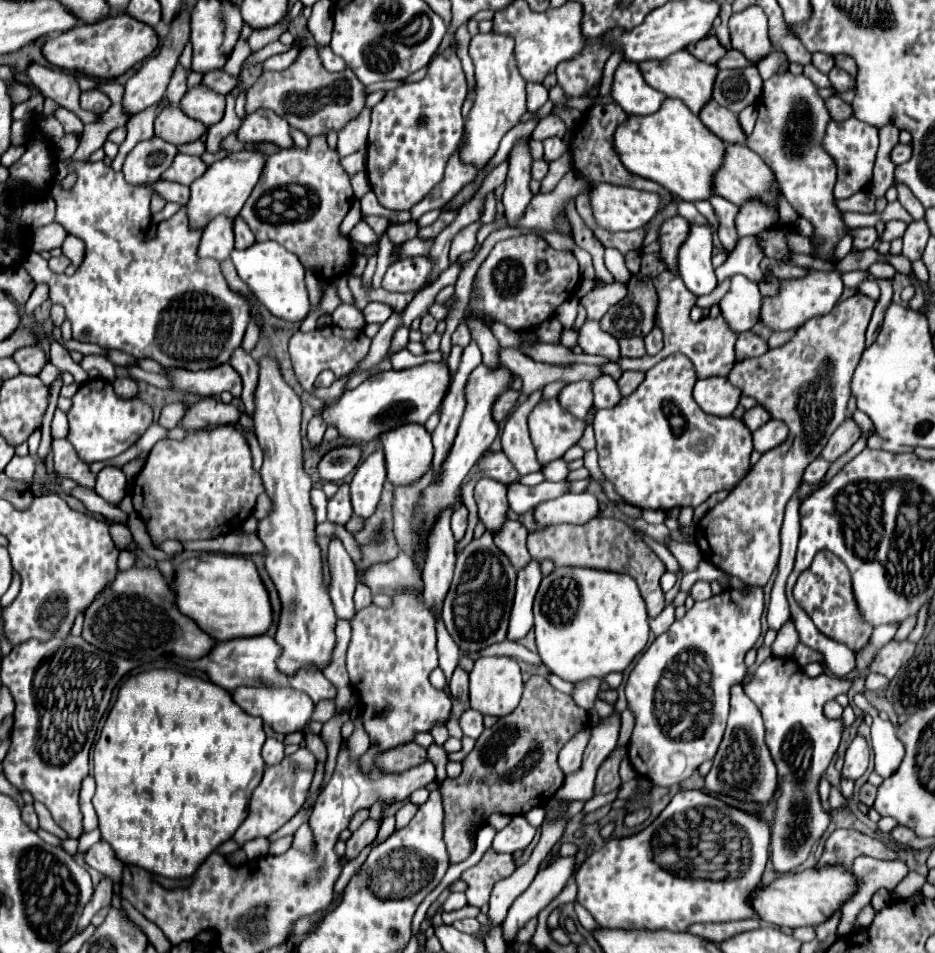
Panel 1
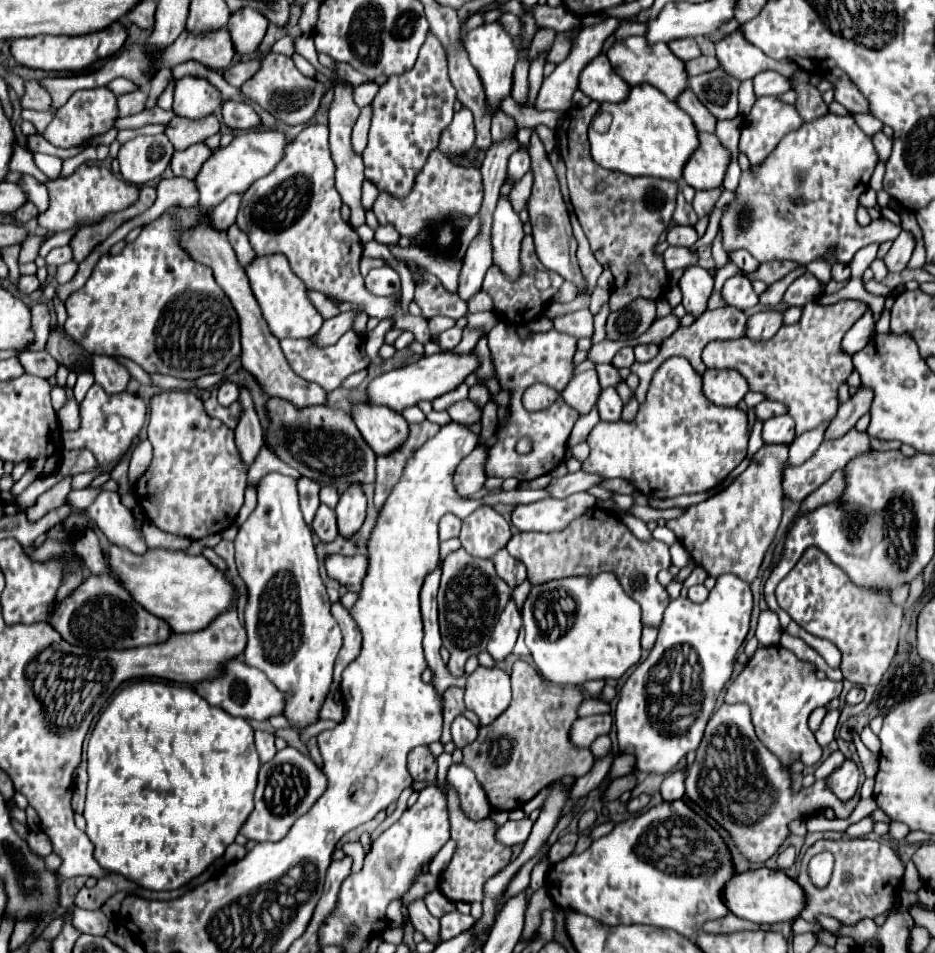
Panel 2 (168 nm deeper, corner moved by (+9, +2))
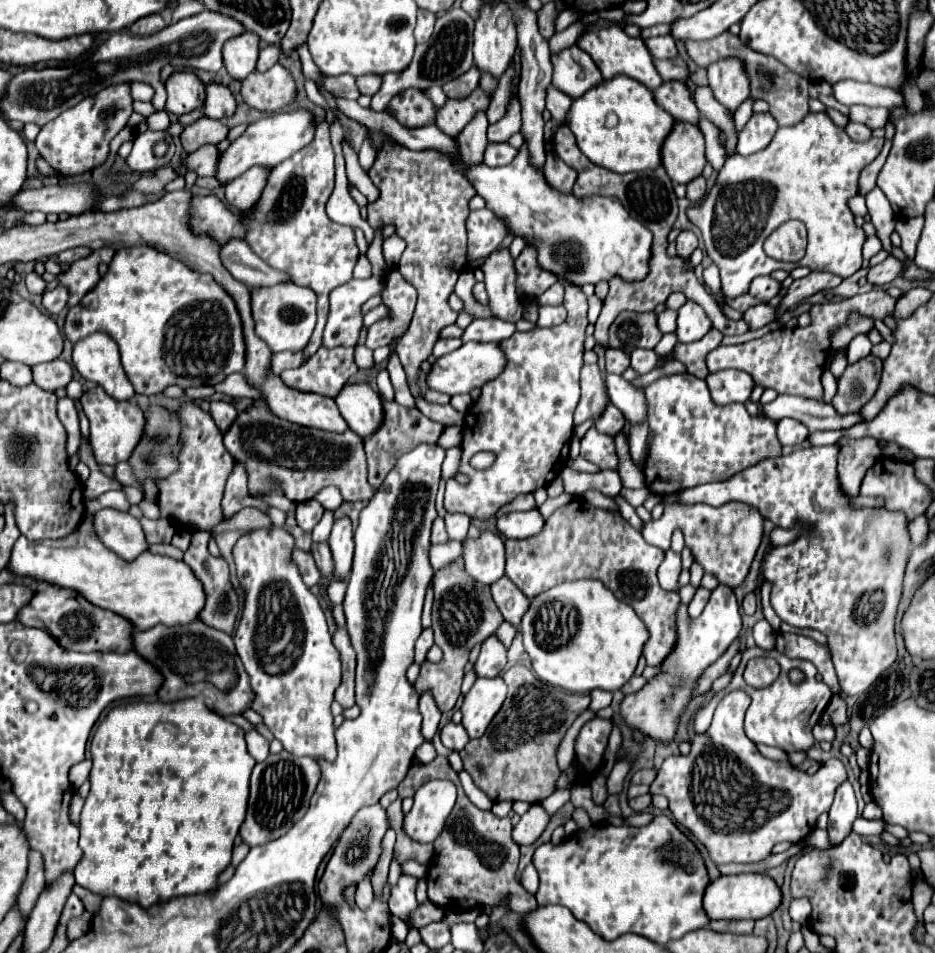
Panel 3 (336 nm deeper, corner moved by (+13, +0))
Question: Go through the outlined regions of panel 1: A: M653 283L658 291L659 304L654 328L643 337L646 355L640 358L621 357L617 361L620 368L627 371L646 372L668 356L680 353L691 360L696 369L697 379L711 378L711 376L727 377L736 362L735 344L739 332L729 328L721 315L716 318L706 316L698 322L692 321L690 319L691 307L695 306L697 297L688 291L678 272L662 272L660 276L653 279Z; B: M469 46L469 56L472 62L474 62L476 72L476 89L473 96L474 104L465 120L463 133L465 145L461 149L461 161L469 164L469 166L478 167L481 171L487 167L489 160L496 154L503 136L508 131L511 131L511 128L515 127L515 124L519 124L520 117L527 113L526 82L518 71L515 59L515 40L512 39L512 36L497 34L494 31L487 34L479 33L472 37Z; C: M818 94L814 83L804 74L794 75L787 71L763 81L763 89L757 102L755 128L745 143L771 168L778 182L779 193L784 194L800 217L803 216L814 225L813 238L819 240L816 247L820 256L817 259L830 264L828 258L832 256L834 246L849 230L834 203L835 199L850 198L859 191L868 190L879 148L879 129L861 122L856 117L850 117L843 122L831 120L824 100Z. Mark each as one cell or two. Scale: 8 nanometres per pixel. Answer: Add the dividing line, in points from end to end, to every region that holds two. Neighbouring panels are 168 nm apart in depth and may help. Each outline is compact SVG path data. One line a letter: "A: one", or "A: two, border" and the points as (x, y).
A: two, border (656, 324), (662, 335), (662, 346), (653, 355), (646, 355)
B: one
C: two, border (831, 121), (825, 126), (820, 144), (835, 165), (836, 177), (832, 189), (835, 198)

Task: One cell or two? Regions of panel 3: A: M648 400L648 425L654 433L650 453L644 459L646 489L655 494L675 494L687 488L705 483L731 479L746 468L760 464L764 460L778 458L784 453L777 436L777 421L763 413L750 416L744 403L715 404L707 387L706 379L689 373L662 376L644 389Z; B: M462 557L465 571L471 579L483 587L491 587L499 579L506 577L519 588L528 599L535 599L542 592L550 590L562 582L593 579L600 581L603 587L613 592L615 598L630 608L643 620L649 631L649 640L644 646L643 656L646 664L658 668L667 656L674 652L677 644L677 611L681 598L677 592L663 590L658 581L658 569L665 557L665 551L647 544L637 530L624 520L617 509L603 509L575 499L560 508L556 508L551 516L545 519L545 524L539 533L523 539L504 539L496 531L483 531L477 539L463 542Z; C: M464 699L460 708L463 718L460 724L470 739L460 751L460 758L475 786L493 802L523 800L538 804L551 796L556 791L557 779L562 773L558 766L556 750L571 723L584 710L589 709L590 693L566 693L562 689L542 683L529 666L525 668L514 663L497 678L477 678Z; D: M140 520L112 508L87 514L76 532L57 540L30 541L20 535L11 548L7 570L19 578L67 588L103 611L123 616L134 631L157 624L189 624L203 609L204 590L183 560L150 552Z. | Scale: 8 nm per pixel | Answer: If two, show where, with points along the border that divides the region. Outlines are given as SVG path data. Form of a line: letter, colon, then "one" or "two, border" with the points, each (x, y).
A: one
B: two, border (504, 539), (505, 558), (505, 576)
C: two, border (501, 675), (507, 687), (505, 698), (482, 734), (477, 738), (470, 739)
D: two, border (93, 516), (94, 532), (120, 557), (131, 561), (149, 551)

